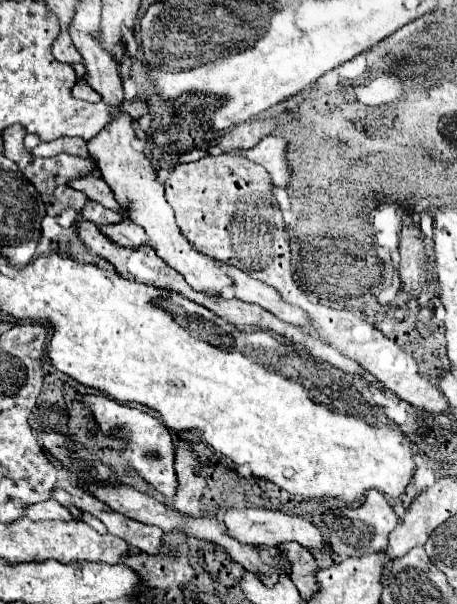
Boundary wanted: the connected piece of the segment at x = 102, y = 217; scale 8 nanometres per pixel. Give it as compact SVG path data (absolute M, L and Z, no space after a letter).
M89 202L89 206L85 206L81 210L81 218L87 218L89 222L95 222L97 226L103 226L103 224L121 222L125 218L125 214L123 212L115 212L115 210L107 210L107 208L99 206L97 202Z

